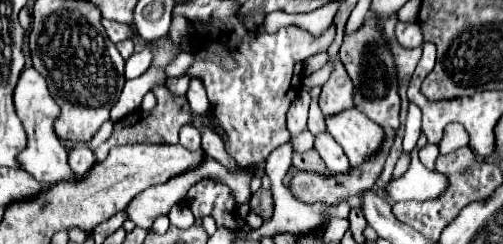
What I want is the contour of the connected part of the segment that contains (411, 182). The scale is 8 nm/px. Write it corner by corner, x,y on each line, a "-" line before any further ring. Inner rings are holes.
411,153
411,165
409,171
399,177
393,179
387,187
385,193
387,197
397,203
397,201
427,201
427,199
437,199
441,197
441,193
445,193
445,189
449,187
449,181
445,175
437,173
437,171
429,171
417,157
413,157

